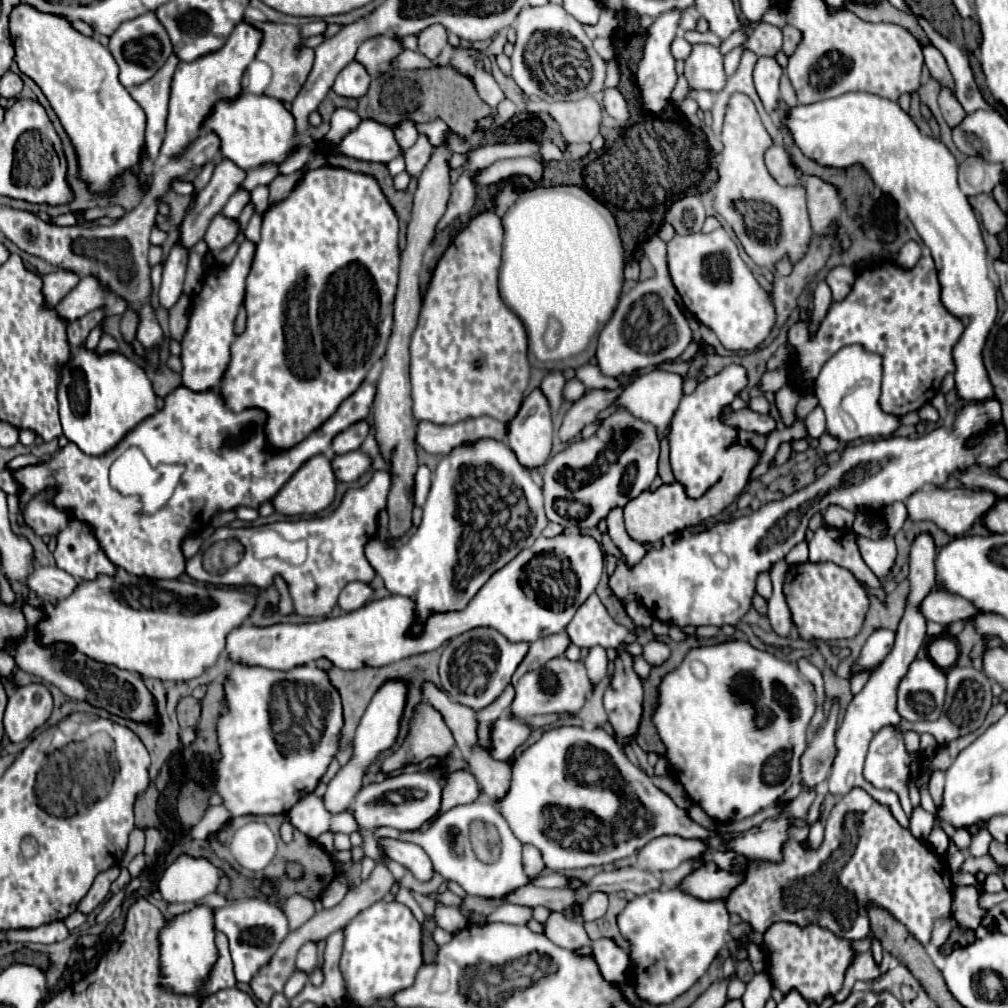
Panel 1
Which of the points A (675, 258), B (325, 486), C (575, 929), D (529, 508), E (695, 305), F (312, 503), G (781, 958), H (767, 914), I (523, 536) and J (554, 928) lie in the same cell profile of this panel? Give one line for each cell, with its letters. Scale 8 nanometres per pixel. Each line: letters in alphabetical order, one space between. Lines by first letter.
A E
B F
C J
D I
G
H

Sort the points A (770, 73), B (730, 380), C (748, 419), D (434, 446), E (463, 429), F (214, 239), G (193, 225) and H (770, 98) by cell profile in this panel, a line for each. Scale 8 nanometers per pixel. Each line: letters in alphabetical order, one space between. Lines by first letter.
A H
B
C
D E
F
G

